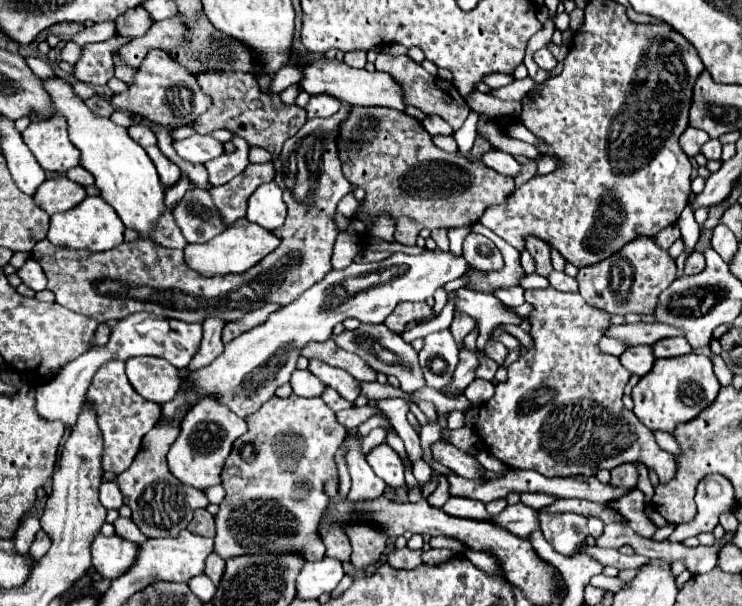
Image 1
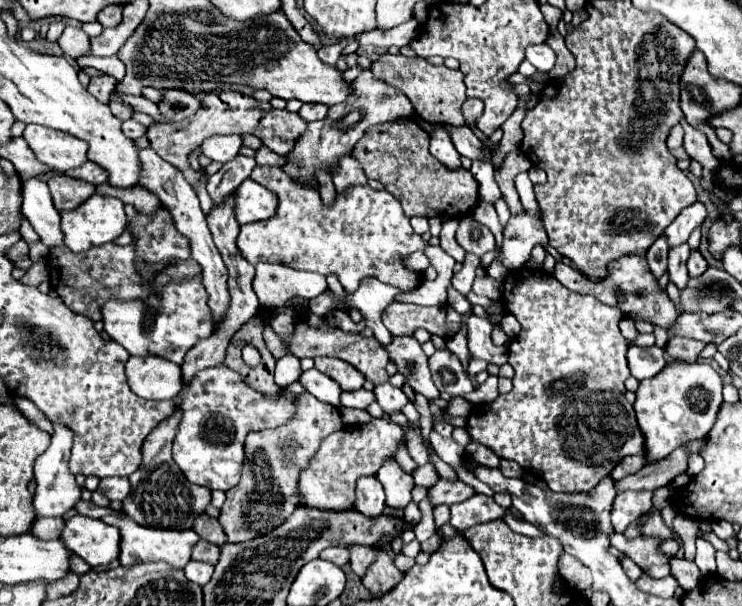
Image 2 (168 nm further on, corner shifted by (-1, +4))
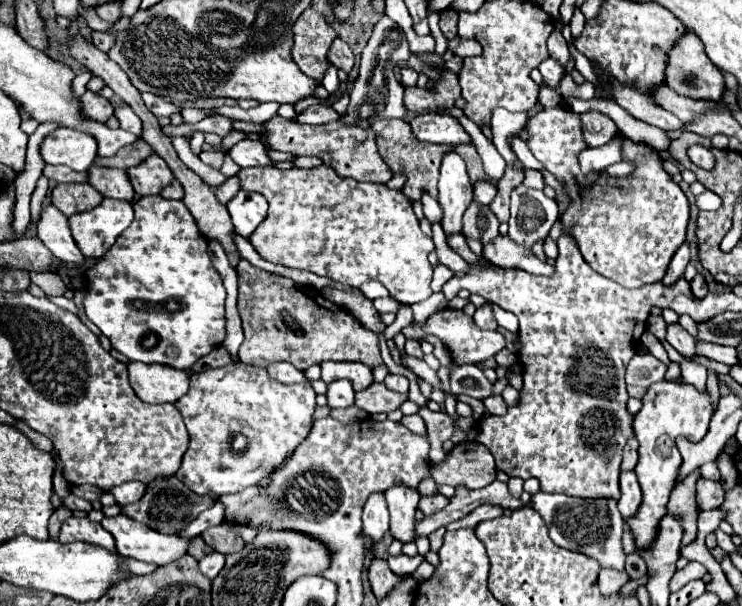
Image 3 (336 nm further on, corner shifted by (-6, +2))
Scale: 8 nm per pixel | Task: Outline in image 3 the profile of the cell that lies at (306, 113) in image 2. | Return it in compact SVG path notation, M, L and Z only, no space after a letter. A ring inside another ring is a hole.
M322 103L308 107L304 113L300 113L296 117L296 121L308 123L308 125L324 125L324 123L330 123L330 121L336 121L336 119L340 119L340 115L332 107L322 105Z

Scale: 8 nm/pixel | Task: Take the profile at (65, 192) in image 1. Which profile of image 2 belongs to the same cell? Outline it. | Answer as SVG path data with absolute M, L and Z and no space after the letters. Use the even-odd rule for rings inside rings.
M63 173L53 175L49 181L49 191L53 197L53 205L57 211L69 211L75 209L77 205L81 205L87 197L91 197L95 193L95 185L81 181L81 179L73 179L67 177Z

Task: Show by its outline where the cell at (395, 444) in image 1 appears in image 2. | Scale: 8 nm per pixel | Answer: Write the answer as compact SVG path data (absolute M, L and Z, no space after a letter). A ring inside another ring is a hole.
M431 463L421 466L418 470L414 470L411 475L414 479L415 485L427 489L435 485L435 483L440 479L439 474L437 474L435 467Z

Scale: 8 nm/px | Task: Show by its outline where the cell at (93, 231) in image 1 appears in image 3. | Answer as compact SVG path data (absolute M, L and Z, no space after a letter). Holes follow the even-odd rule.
M104 199L92 211L72 215L68 223L84 257L100 259L114 245L118 235L132 223L132 219L134 211L128 201Z

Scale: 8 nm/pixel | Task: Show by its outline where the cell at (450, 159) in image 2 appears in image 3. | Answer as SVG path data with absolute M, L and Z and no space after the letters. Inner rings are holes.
M452 151L446 153L442 161L436 201L444 211L442 229L446 237L462 233L462 215L472 201L472 185L462 157L458 157Z

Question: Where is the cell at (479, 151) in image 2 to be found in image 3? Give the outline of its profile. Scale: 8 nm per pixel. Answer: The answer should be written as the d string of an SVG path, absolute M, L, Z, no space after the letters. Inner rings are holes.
M420 113L410 119L412 135L426 143L470 143L470 135L462 129L458 119L444 113Z

